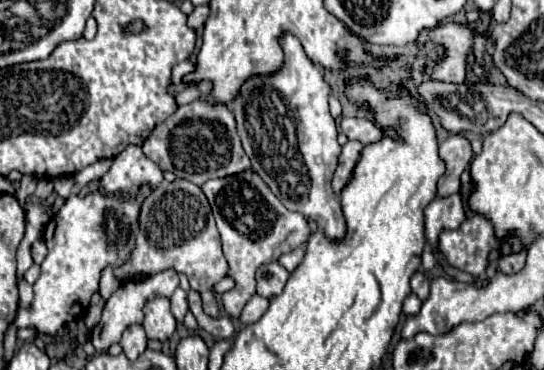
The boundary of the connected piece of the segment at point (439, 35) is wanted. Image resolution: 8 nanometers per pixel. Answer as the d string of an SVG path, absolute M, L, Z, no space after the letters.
M445 23L435 29L425 29L419 39L419 43L425 41L435 41L445 49L443 59L437 63L435 69L429 71L429 75L437 81L447 81L447 83L463 83L465 79L465 57L469 51L475 53L475 65L473 71L479 77L485 77L485 67L483 67L483 57L485 53L493 51L493 41L487 39L485 35L475 35L467 25L459 23Z

